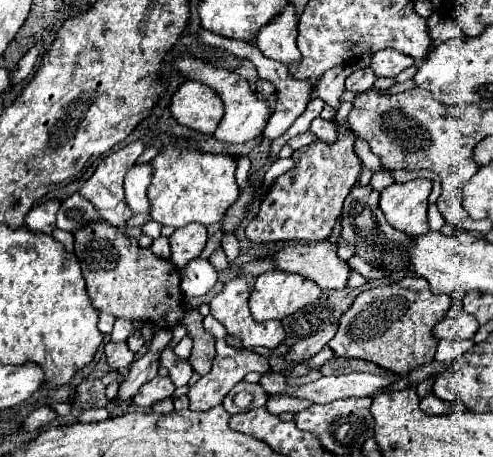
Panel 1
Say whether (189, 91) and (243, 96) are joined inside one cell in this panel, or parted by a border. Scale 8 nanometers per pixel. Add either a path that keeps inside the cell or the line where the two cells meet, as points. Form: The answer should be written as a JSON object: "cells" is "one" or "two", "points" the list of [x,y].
{"cells":"two","points":[[189,79],[199,80],[207,84],[222,99],[224,115],[214,135]]}

